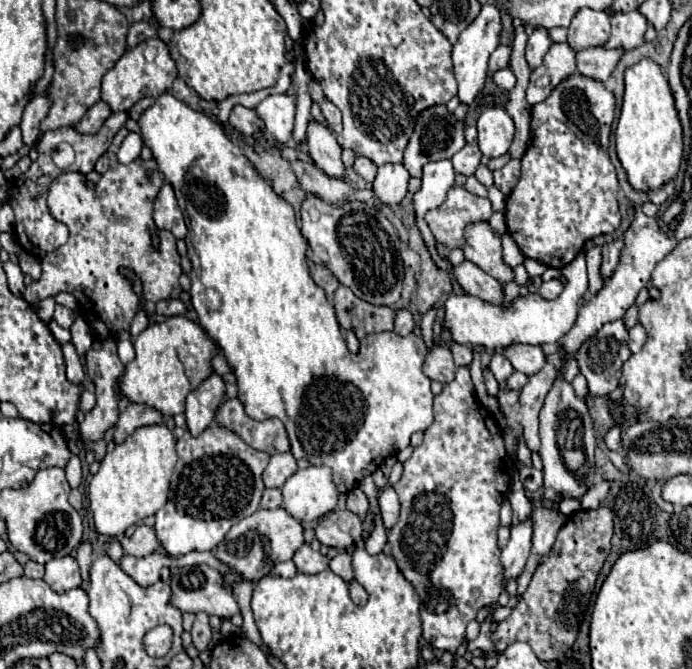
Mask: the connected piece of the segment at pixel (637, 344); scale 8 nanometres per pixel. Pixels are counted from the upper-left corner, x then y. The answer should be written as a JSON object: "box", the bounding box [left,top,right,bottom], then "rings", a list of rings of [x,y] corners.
{"box":[629,323,647,353],"rings":[[[637,323],[635,327],[629,329],[629,349],[631,349],[631,353],[637,353],[643,347],[645,341],[647,341],[647,333],[645,333],[641,323]]]}

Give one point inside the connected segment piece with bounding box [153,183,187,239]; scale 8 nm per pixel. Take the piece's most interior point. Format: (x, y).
(168, 216)

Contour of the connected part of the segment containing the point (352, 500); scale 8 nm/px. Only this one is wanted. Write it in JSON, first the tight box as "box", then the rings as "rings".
{"box":[347,487,369,519],"rings":[[[357,487],[351,493],[347,493],[347,509],[353,511],[355,515],[359,515],[361,519],[365,519],[367,511],[369,511],[369,501],[365,497],[365,493]]]}

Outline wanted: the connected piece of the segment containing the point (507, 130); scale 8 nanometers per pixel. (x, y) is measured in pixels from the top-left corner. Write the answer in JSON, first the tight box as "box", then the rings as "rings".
{"box":[477,107,515,157],"rings":[[[487,107],[477,119],[479,149],[485,157],[501,157],[513,143],[515,125],[503,107]]]}

